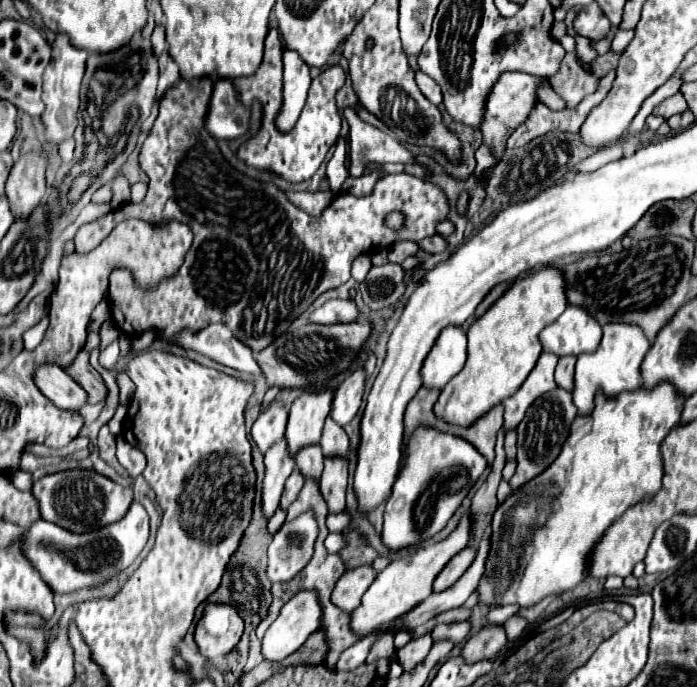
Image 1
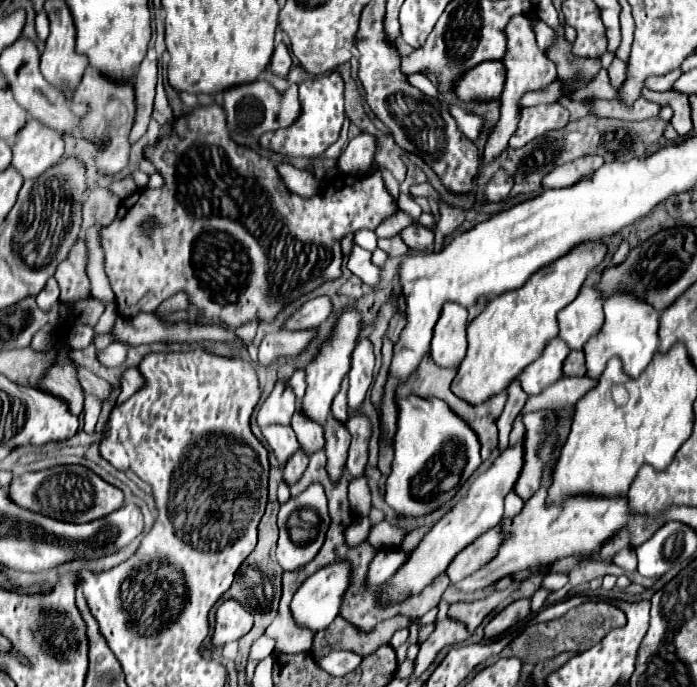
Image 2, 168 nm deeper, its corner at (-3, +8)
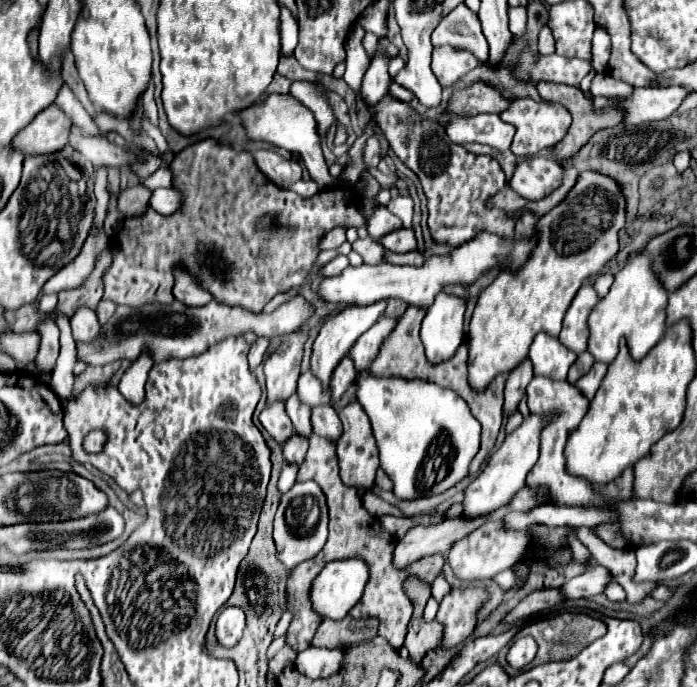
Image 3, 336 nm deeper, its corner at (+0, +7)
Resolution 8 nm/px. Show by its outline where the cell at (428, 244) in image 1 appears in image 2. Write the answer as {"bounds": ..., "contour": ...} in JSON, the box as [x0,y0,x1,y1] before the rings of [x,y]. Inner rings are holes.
{"bounds":[399,225,433,251],"contour":[[[411,225],[399,233],[403,243],[413,251],[427,251],[433,247],[433,231],[421,225]]]}

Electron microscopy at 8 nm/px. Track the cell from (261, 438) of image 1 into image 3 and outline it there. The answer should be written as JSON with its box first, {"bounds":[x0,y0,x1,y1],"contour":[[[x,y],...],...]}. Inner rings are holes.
{"bounds":[264,332,306,404],"contour":[[[296,332],[288,348],[284,352],[272,352],[268,360],[264,362],[264,374],[266,374],[266,390],[268,390],[268,404],[274,400],[286,402],[294,390],[296,390],[296,380],[300,376],[300,360],[302,360],[302,350],[304,350],[306,334]]]}

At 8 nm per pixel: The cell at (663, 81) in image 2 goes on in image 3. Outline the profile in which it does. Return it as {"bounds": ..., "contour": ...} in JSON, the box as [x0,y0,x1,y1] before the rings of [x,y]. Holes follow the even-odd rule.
{"bounds":[590,74,634,96],"contour":[[[598,74],[598,76],[592,80],[590,92],[592,92],[594,96],[628,96],[630,92],[634,92],[634,86],[632,86],[632,84],[626,84],[626,82],[622,82],[622,80],[614,80],[612,76]]]}

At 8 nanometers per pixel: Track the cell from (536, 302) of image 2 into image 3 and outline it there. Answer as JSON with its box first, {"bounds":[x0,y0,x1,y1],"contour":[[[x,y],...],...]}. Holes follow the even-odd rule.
{"bounds":[468,172,624,392],"contour":[[[582,172],[578,176],[576,186],[568,192],[568,196],[544,214],[538,220],[538,246],[534,248],[530,260],[518,272],[502,272],[478,298],[476,310],[468,328],[468,382],[480,392],[488,388],[488,384],[498,374],[512,372],[530,350],[530,344],[538,332],[546,332],[550,336],[558,336],[562,328],[562,318],[574,300],[578,288],[588,276],[596,276],[602,266],[618,252],[618,230],[624,228],[624,196],[618,184],[596,172]]]}

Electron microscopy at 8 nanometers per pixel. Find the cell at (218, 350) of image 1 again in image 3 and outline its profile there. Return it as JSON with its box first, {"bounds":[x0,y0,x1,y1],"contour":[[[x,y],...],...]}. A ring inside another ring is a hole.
{"bounds":[70,308,100,342],"contour":[[[80,308],[74,314],[76,316],[70,318],[74,340],[76,342],[94,340],[94,336],[98,336],[98,332],[100,332],[100,322],[96,318],[96,312],[94,310],[88,310],[88,308]]]}

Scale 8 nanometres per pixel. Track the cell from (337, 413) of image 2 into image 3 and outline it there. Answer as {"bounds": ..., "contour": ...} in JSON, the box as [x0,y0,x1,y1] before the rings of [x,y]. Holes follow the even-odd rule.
{"bounds":[330,356,356,404],"contour":[[[346,356],[346,358],[342,358],[342,362],[336,366],[336,370],[332,374],[332,382],[330,382],[332,400],[330,400],[330,404],[336,404],[344,396],[344,392],[354,384],[354,380],[356,380],[356,370],[354,370],[352,360]]]}

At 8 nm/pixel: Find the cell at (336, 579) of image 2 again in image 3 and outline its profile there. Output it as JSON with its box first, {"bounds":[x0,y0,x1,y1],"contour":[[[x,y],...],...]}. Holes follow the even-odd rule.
{"bounds":[310,558,368,620],"contour":[[[346,558],[346,560],[326,562],[326,566],[314,578],[312,588],[310,588],[310,602],[312,602],[314,612],[320,618],[342,620],[348,614],[348,610],[360,600],[366,580],[368,580],[368,566],[362,558]]]}

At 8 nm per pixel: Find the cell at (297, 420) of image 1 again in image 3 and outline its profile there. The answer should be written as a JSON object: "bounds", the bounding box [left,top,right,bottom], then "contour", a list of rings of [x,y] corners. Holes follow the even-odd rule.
{"bounds":[310,302,386,388],"contour":[[[376,302],[376,304],[370,304],[370,306],[356,306],[356,308],[346,308],[334,316],[330,316],[322,328],[320,328],[320,334],[318,338],[314,340],[314,346],[312,346],[312,358],[310,358],[310,370],[314,372],[314,376],[318,376],[318,380],[322,382],[322,388],[330,388],[330,376],[334,372],[334,368],[338,366],[338,362],[346,356],[346,352],[350,350],[350,346],[358,340],[358,336],[362,336],[384,312],[386,308],[386,302]]]}

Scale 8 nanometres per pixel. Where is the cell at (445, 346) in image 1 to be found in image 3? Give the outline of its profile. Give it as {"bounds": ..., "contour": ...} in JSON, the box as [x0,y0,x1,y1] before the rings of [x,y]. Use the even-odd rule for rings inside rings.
{"bounds":[420,292,464,364],"contour":[[[440,292],[428,308],[422,320],[420,336],[426,348],[426,358],[432,364],[450,360],[464,342],[464,312],[464,300],[446,292]]]}

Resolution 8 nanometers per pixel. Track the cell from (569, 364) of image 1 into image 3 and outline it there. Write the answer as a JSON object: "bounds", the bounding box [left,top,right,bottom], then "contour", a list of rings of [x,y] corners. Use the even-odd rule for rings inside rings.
{"bounds":[568,352,594,384],"contour":[[[582,352],[582,354],[578,354],[578,360],[570,366],[568,382],[570,382],[570,384],[574,384],[580,376],[584,376],[584,374],[592,368],[592,364],[594,364],[594,358],[592,358],[592,354],[590,354],[590,352]]]}

